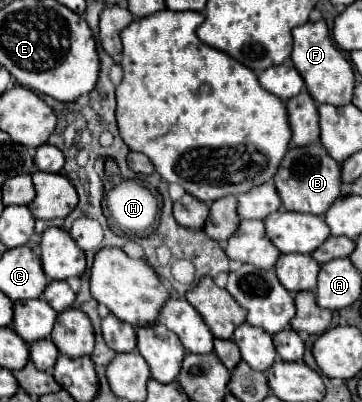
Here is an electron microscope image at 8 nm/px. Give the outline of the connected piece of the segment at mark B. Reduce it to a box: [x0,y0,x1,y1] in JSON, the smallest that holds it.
[274,143,342,215]

